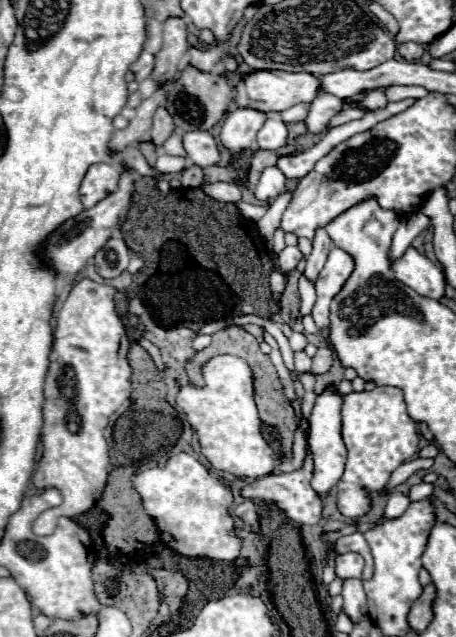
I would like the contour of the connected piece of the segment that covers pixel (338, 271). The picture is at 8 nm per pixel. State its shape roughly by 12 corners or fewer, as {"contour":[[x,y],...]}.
{"contour":[[330,249],[314,283],[312,319],[328,329],[328,305],[344,287],[354,261],[346,251]]}

